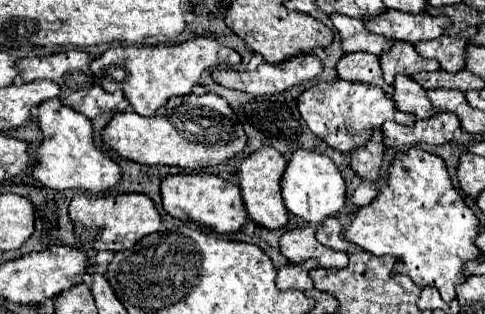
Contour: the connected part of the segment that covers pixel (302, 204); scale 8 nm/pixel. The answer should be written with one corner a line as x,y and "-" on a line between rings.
301,149
295,151
287,161
287,169
279,181
279,187
283,193
285,209
305,219
313,227
321,225
327,217
337,215
345,207
345,179
339,173
337,165
327,155
321,153

